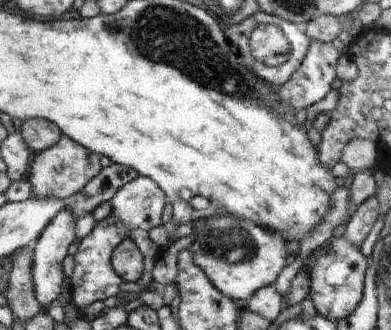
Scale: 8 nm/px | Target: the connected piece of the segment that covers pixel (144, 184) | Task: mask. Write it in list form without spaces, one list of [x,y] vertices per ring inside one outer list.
[[[139,176],[115,194],[110,201],[110,215],[120,221],[126,230],[148,232],[161,225],[160,216],[166,201],[163,192],[149,178]]]

